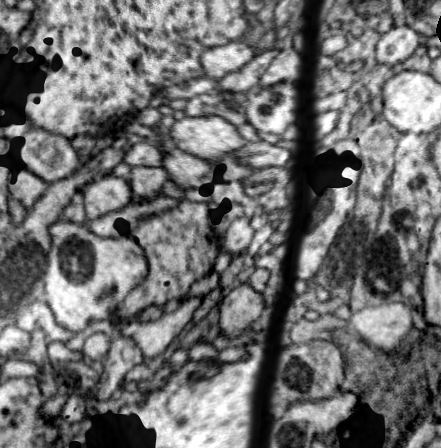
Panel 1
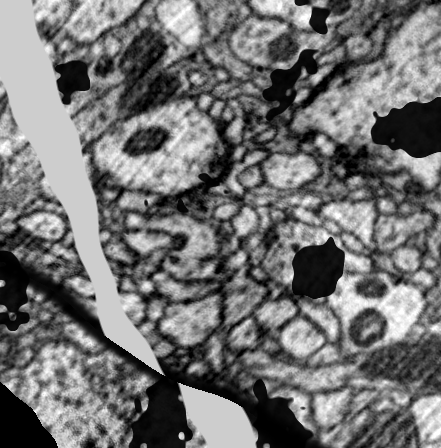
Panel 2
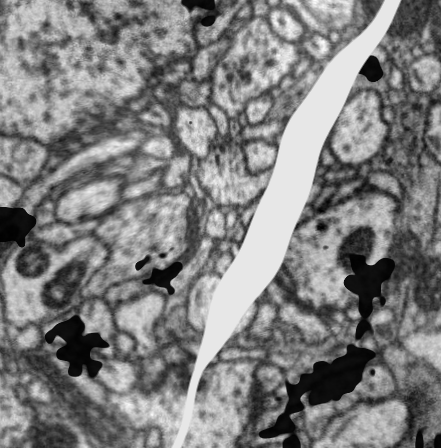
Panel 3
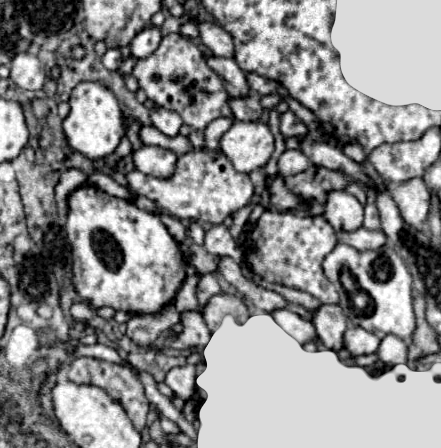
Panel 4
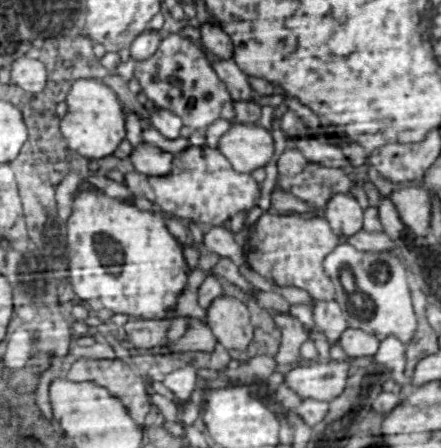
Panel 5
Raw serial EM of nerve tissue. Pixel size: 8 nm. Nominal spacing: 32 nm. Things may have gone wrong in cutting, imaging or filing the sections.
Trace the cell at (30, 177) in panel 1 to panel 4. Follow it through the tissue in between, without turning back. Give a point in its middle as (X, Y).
(412, 199)

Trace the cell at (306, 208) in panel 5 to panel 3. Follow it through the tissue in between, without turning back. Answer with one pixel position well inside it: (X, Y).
(175, 177)

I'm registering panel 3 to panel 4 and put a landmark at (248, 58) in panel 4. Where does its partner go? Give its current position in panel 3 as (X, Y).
(185, 48)

